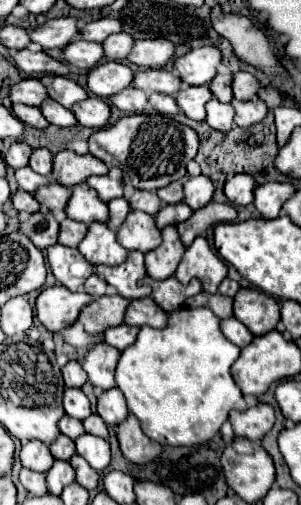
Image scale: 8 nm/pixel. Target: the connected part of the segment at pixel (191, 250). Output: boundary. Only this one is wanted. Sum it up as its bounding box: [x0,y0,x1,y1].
[176,236,228,292]

